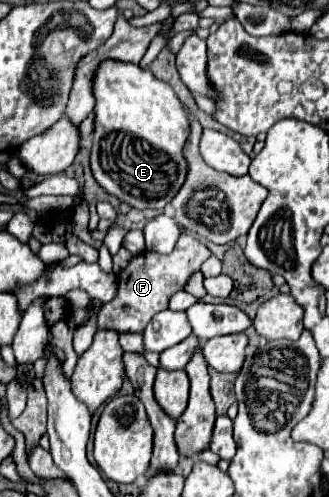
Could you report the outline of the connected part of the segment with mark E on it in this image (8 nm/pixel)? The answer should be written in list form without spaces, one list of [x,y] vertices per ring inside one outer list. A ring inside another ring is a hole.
[[[104,61],[92,87],[96,95],[96,131],[90,169],[96,183],[130,207],[162,211],[188,175],[182,149],[190,137],[190,121],[182,101],[166,81],[132,63]]]

